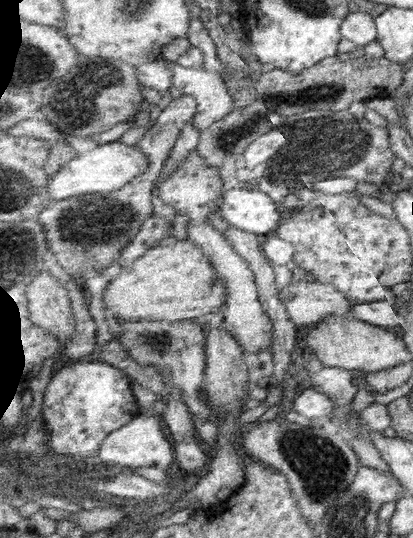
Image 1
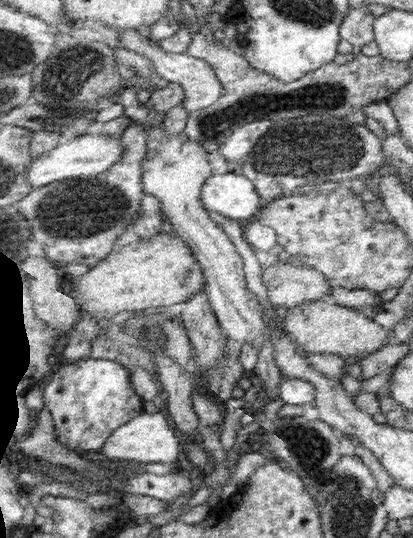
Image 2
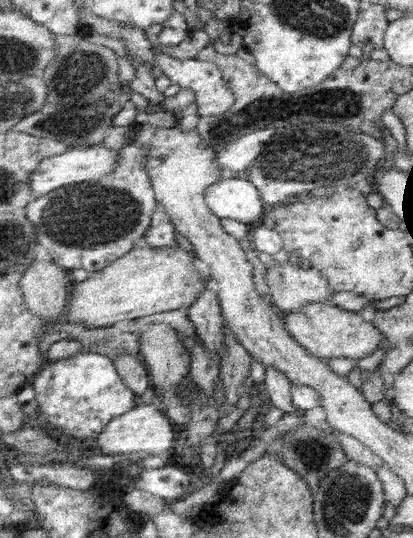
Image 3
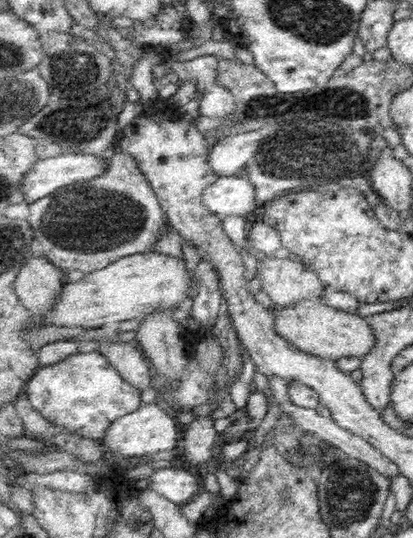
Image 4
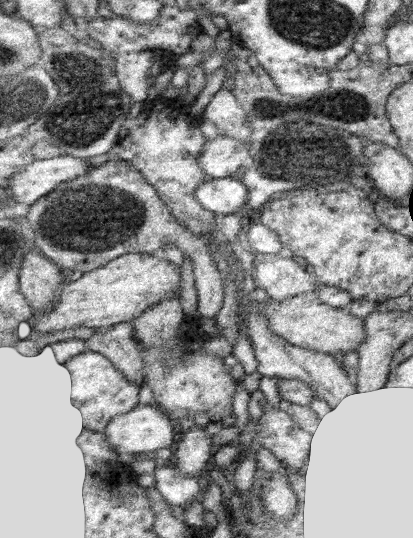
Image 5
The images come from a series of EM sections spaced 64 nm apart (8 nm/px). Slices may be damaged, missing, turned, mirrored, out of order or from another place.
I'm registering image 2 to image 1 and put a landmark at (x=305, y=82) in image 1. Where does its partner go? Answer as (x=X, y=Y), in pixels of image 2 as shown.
(x=301, y=85)

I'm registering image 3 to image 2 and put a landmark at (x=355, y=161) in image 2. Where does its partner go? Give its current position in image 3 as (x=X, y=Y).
(x=364, y=166)

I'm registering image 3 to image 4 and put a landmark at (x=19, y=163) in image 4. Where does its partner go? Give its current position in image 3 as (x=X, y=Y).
(x=18, y=163)

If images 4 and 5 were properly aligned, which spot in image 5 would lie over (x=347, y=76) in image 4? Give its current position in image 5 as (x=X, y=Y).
(x=345, y=77)

